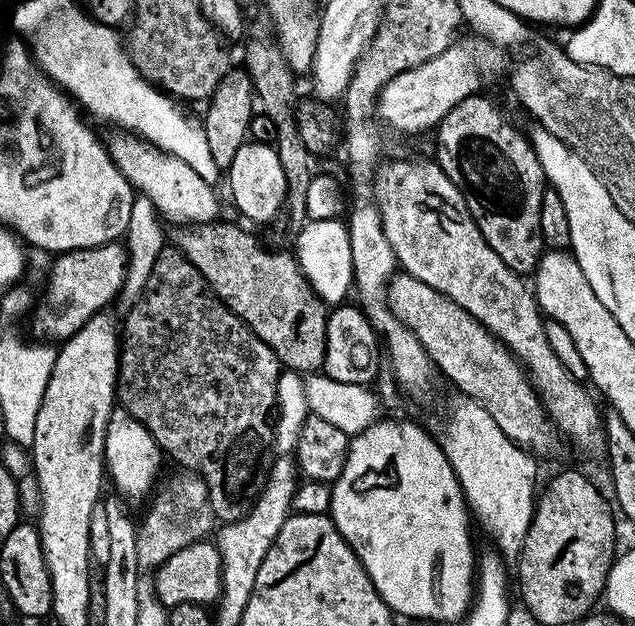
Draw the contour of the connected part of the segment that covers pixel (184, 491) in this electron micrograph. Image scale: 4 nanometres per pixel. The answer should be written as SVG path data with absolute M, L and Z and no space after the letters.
M175 470L171 477L160 483L154 489L153 495L150 497L151 505L147 508L147 513L144 514L143 520L137 524L137 558L139 559L140 569L154 570L163 564L170 556L177 554L185 546L195 544L199 540L204 539L208 535L211 524L213 525L213 517L211 515L211 503L207 497L207 487L205 482L198 474L190 470Z

